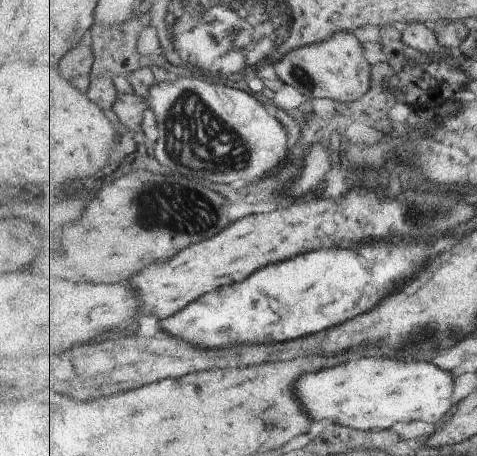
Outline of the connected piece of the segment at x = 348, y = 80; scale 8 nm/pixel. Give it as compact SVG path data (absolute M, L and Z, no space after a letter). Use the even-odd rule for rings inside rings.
M335 32L331 38L291 50L283 60L273 64L278 78L286 88L299 90L306 98L314 100L331 99L353 103L369 90L371 65L363 56L365 48L349 32Z

